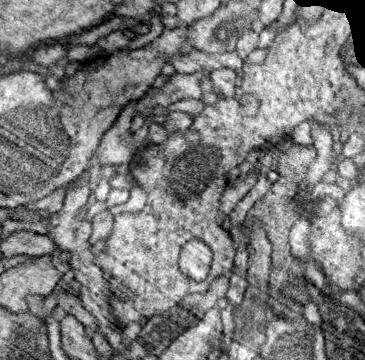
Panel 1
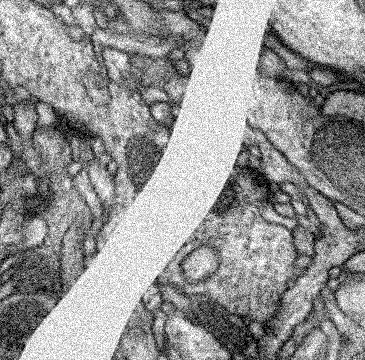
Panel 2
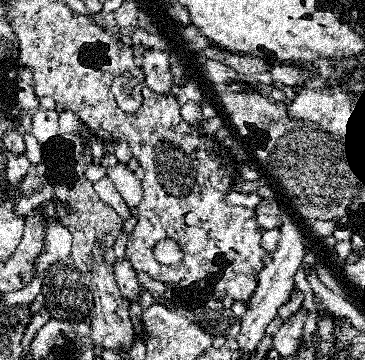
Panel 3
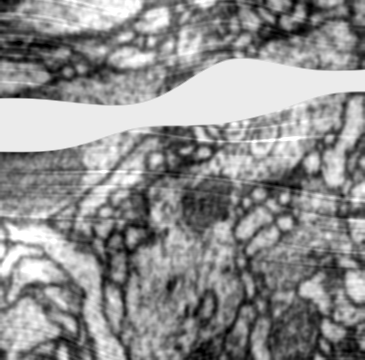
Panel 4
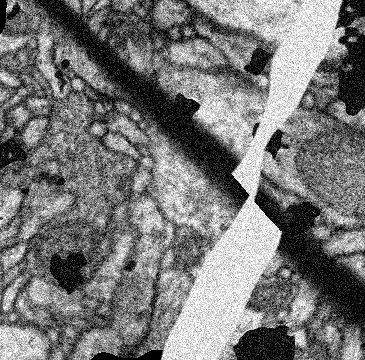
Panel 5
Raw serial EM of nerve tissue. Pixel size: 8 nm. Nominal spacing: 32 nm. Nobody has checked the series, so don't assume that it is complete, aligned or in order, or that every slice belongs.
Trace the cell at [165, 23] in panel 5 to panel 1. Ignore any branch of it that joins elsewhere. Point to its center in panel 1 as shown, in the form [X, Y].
[136, 3]

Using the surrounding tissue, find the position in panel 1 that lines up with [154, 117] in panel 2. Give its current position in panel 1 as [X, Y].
[188, 125]

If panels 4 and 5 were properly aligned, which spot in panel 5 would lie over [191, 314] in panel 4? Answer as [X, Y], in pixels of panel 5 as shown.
[215, 203]

